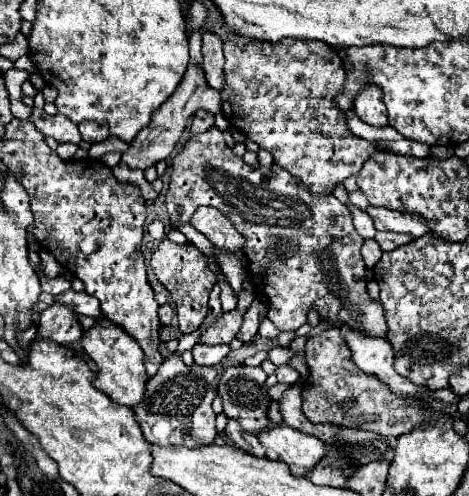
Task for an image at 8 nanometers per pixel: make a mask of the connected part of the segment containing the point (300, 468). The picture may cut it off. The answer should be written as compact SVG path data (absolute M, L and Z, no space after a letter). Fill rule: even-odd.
M284 423L260 433L258 441L266 447L268 459L286 463L294 477L306 477L326 455L324 441L286 429Z

